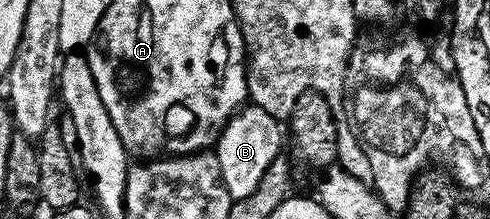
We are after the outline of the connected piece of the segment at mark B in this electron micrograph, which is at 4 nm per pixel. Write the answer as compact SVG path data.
M254 105L242 106L222 127L215 152L222 170L223 185L232 200L255 193L255 185L259 185L259 181L263 181L263 173L267 173L267 165L271 165L271 161L282 154L281 129L282 124L275 117Z

